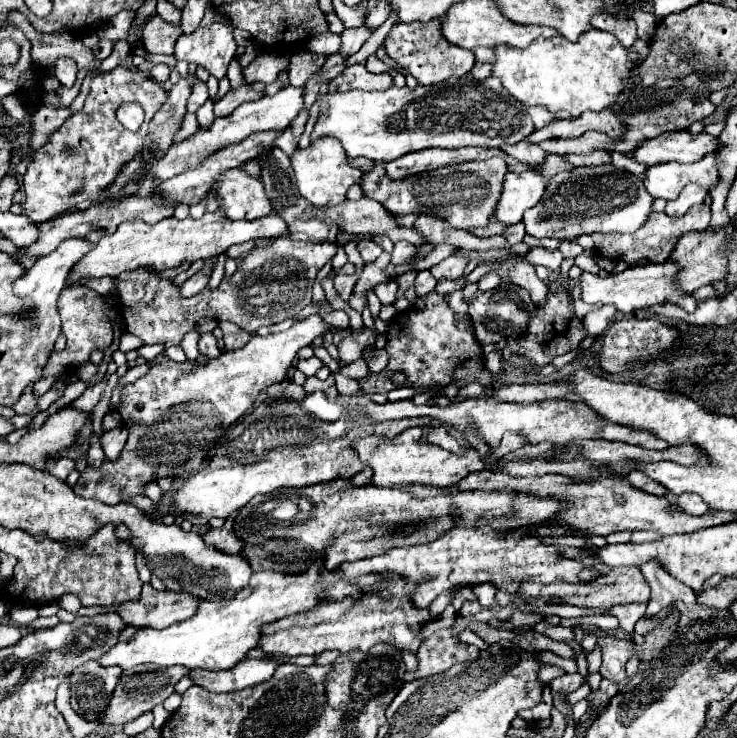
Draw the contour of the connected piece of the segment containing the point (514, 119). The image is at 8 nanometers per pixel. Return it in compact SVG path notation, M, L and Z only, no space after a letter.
M472 75L464 77L450 77L448 81L440 85L418 85L416 89L408 87L390 87L384 91L346 91L346 93L324 93L318 95L318 119L314 125L314 131L310 135L312 141L320 137L336 137L342 147L346 149L346 155L350 159L354 157L368 157L376 163L388 163L394 161L406 153L428 149L428 147L440 147L440 149L458 149L466 145L486 145L486 147L500 147L502 143L520 143L524 141L532 131L532 119L526 113L526 105L518 103L514 97L508 97L500 81L494 77L488 77L486 81L474 81Z

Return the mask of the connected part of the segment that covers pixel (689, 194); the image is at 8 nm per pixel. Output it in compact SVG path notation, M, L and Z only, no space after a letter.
M690 183L682 189L680 197L676 201L668 201L666 205L666 215L672 215L672 217L680 217L684 215L690 207L698 205L698 203L704 203L704 197L708 195L708 191L704 187L698 187L696 183Z

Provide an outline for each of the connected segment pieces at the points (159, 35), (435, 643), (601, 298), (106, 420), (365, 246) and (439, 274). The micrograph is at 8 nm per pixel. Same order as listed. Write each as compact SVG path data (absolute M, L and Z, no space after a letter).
M160 15L150 17L142 29L142 45L150 53L174 55L174 43L182 35L180 23L168 23Z
M449 604L442 615L442 618L447 620L437 621L439 634L431 636L420 645L416 653L418 655L418 667L414 671L416 677L437 675L455 664L478 659L480 650L476 646L464 645L453 636L451 627L455 614L456 610L452 604Z
M674 263L634 265L634 267L628 267L622 273L610 273L608 277L598 277L598 275L592 275L592 273L582 273L576 285L582 289L580 297L582 297L584 303L590 303L590 305L596 305L596 303L608 305L610 303L610 305L616 305L618 311L622 311L622 313L632 313L636 309L648 309L648 307L658 305L658 303L674 303L674 305L678 305L678 307L682 307L684 311L690 313L690 311L696 309L696 301L692 299L692 295L682 293L674 285L674 281L672 281L674 273L676 273Z
M118 411L106 414L102 421L102 430L107 432L121 426L123 423L122 417Z
M366 237L366 239L362 239L362 241L358 243L358 251L360 251L364 263L372 263L372 261L376 261L376 259L382 255L384 249Z
M450 255L442 263L434 265L430 269L430 273L434 275L436 281L440 281L440 279L456 279L456 277L462 275L462 271L464 271L466 265L468 265L466 257L462 257L462 255Z

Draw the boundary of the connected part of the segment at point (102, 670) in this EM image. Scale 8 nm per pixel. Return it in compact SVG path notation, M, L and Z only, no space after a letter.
M88 661L78 667L70 681L70 705L74 713L84 719L102 719L120 675L120 667L102 667L98 661Z

